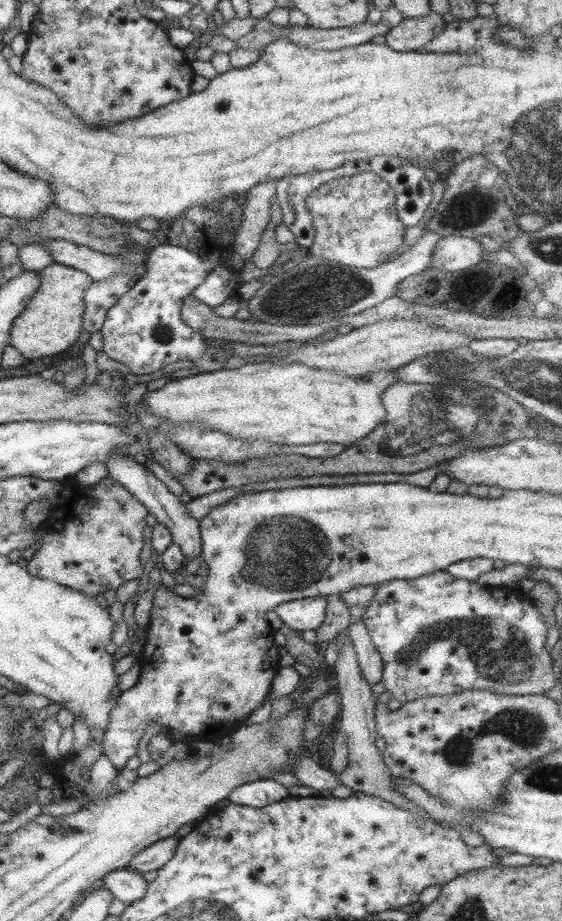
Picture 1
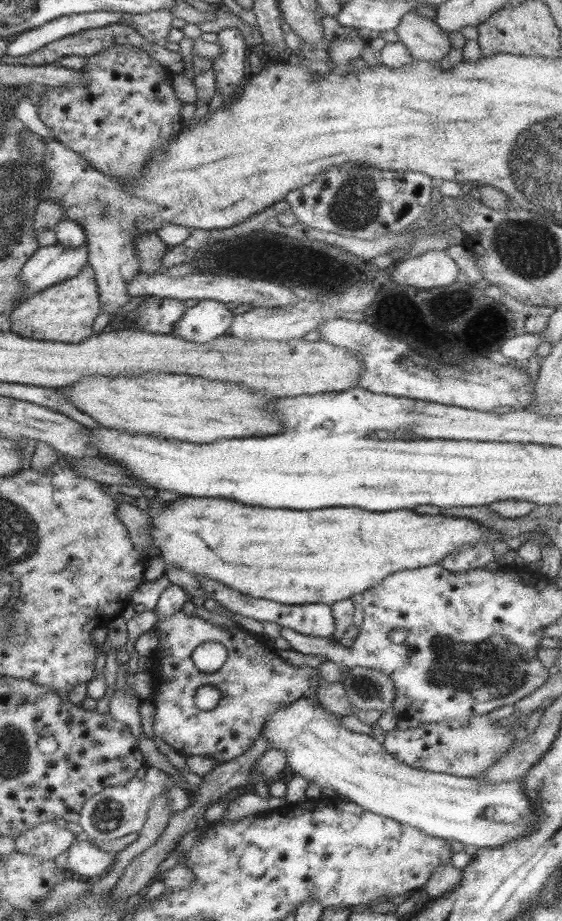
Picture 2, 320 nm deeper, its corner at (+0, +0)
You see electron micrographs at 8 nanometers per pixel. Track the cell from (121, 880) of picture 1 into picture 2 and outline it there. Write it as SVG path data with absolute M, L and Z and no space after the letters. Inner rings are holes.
M85 838L74 840L66 851L67 872L90 881L107 873L114 862L113 853L102 851Z

